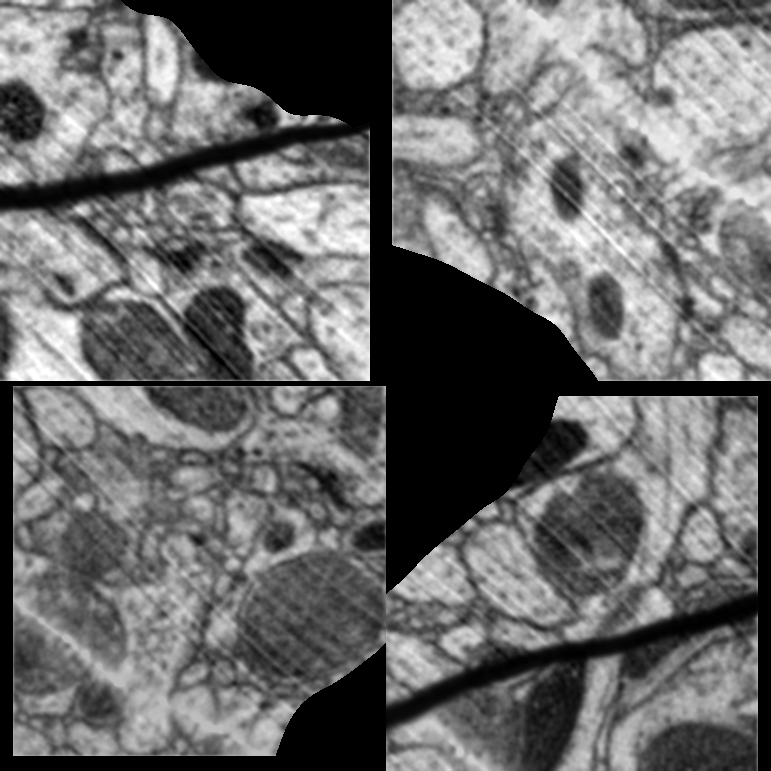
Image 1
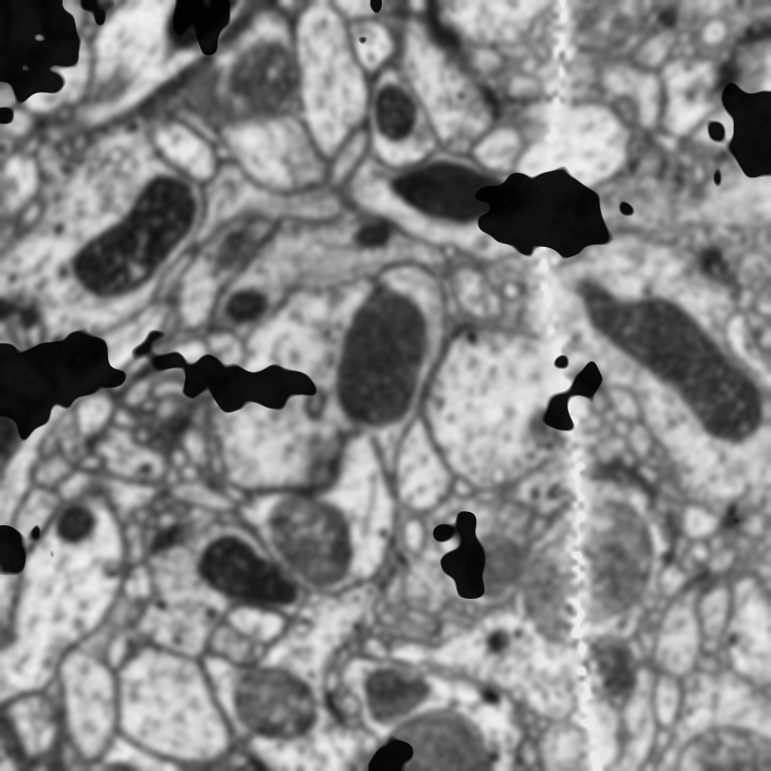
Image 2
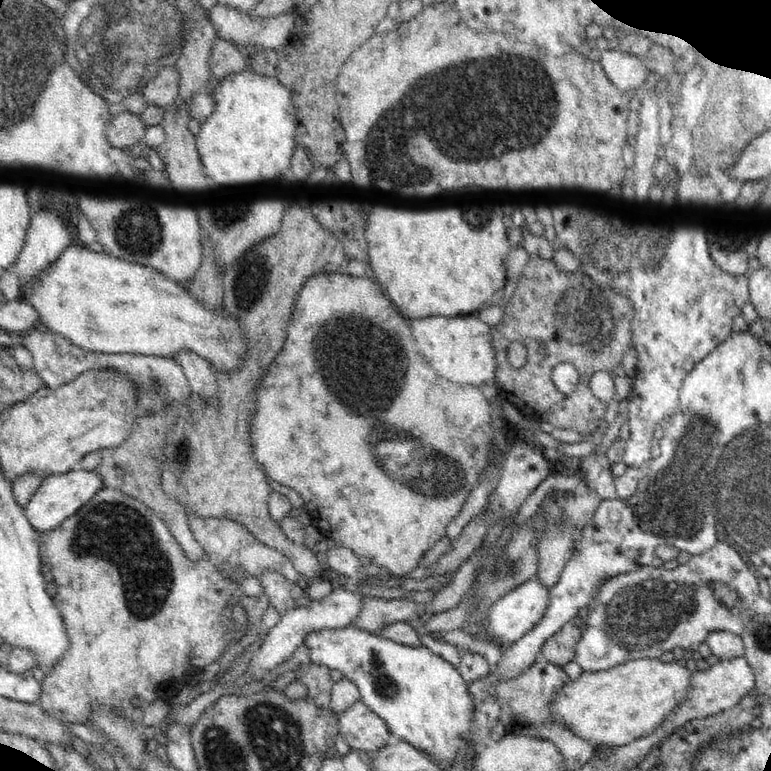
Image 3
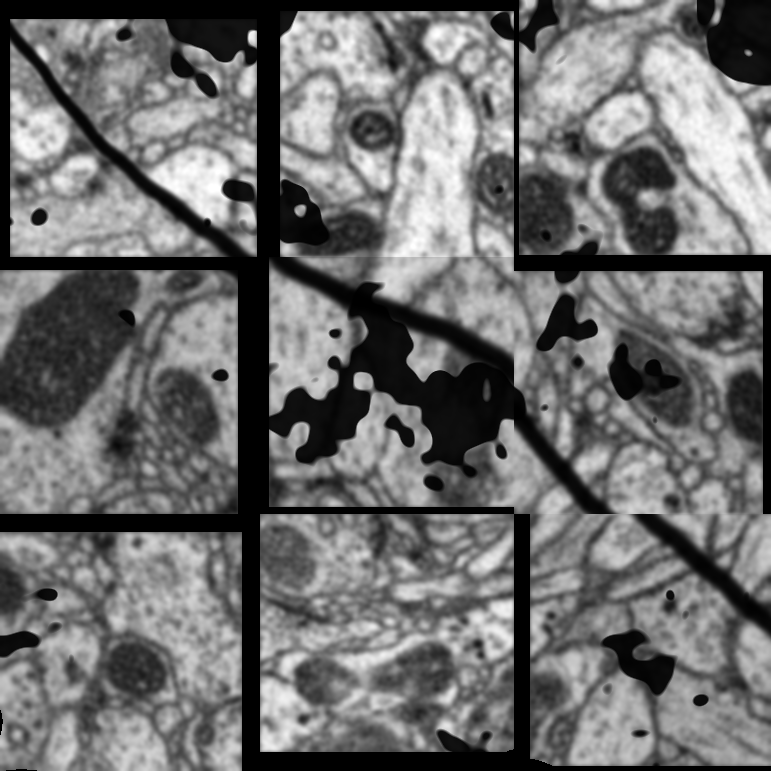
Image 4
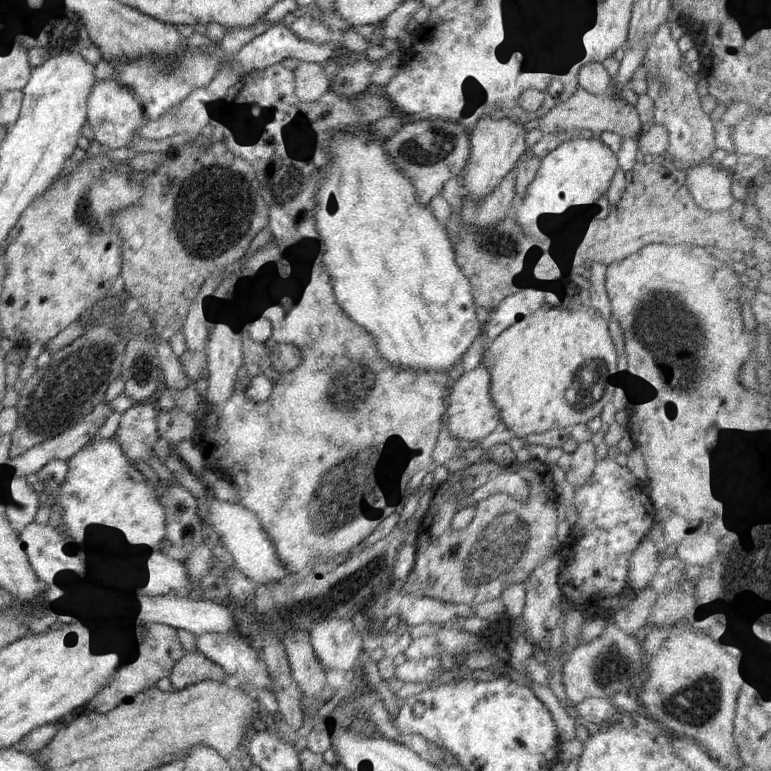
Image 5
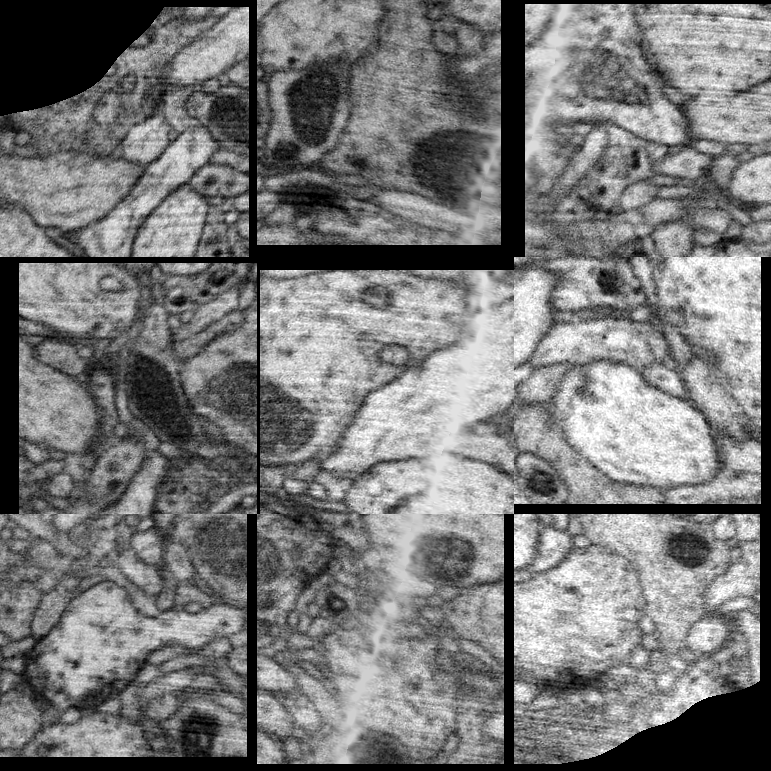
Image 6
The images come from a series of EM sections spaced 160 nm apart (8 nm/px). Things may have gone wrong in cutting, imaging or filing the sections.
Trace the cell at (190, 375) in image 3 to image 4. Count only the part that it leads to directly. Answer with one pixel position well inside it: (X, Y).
(495, 252)

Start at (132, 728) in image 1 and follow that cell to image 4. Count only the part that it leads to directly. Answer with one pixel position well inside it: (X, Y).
(124, 746)

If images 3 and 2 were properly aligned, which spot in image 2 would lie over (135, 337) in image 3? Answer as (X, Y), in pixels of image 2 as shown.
(322, 143)

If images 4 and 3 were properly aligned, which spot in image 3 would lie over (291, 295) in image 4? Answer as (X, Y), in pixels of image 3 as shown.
(390, 232)

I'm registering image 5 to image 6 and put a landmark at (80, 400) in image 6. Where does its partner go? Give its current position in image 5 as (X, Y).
(241, 683)

